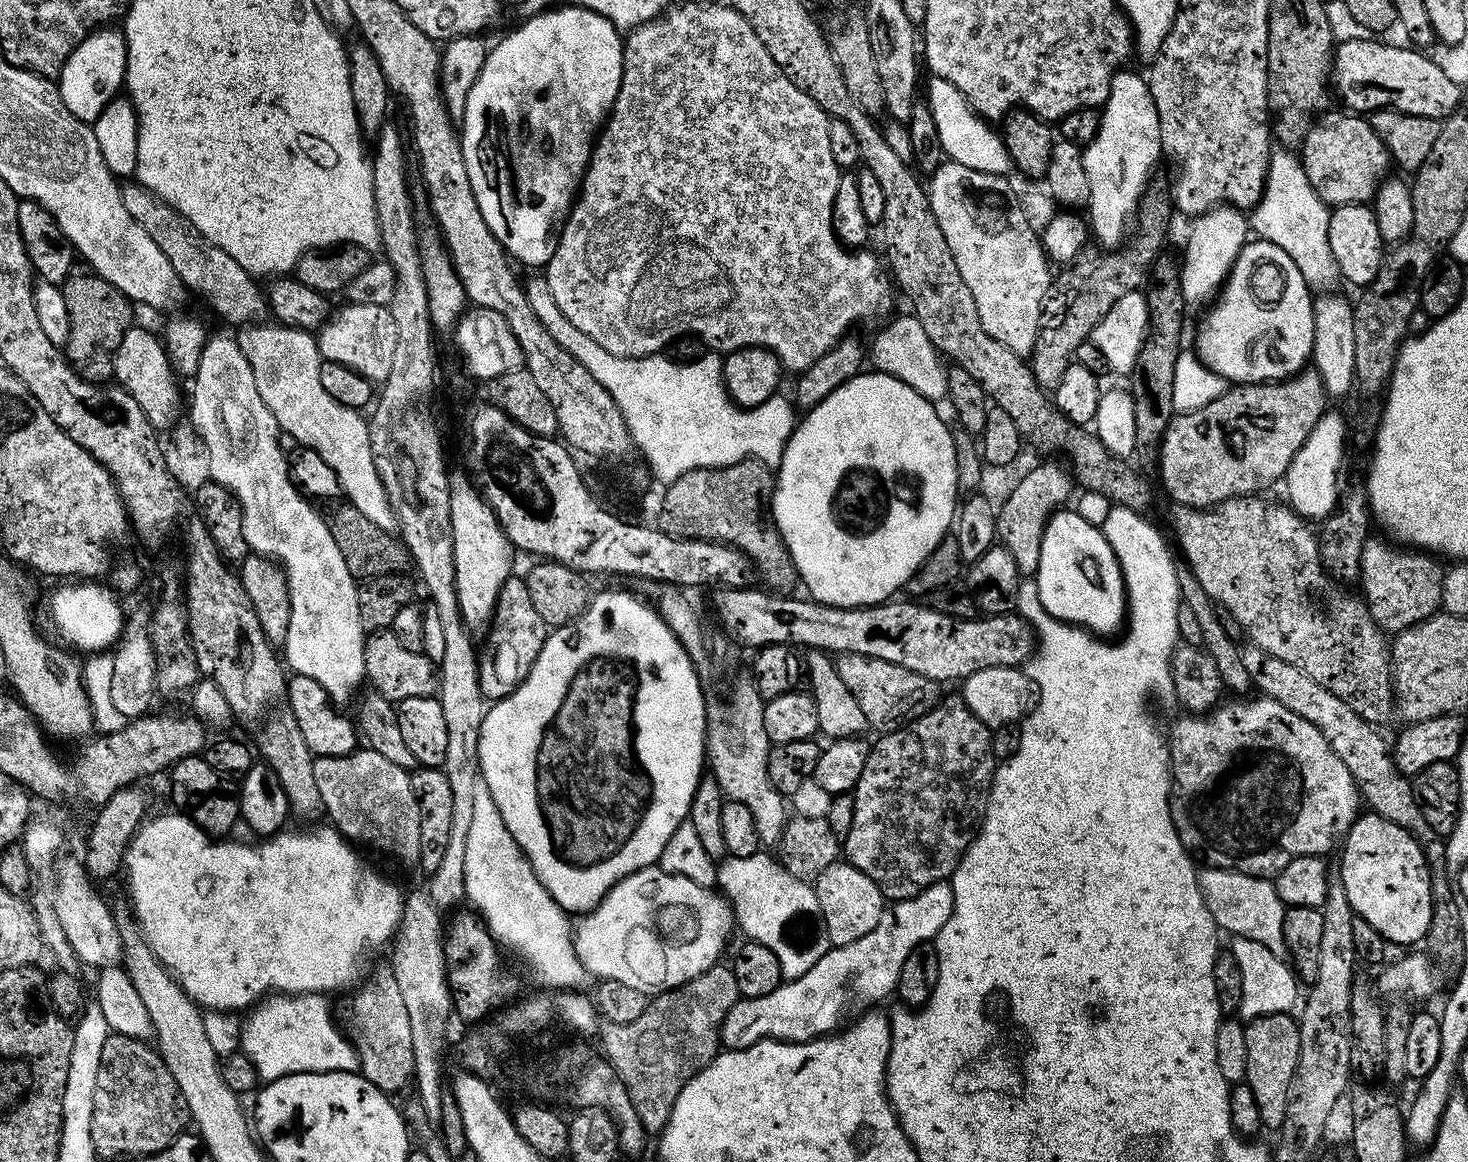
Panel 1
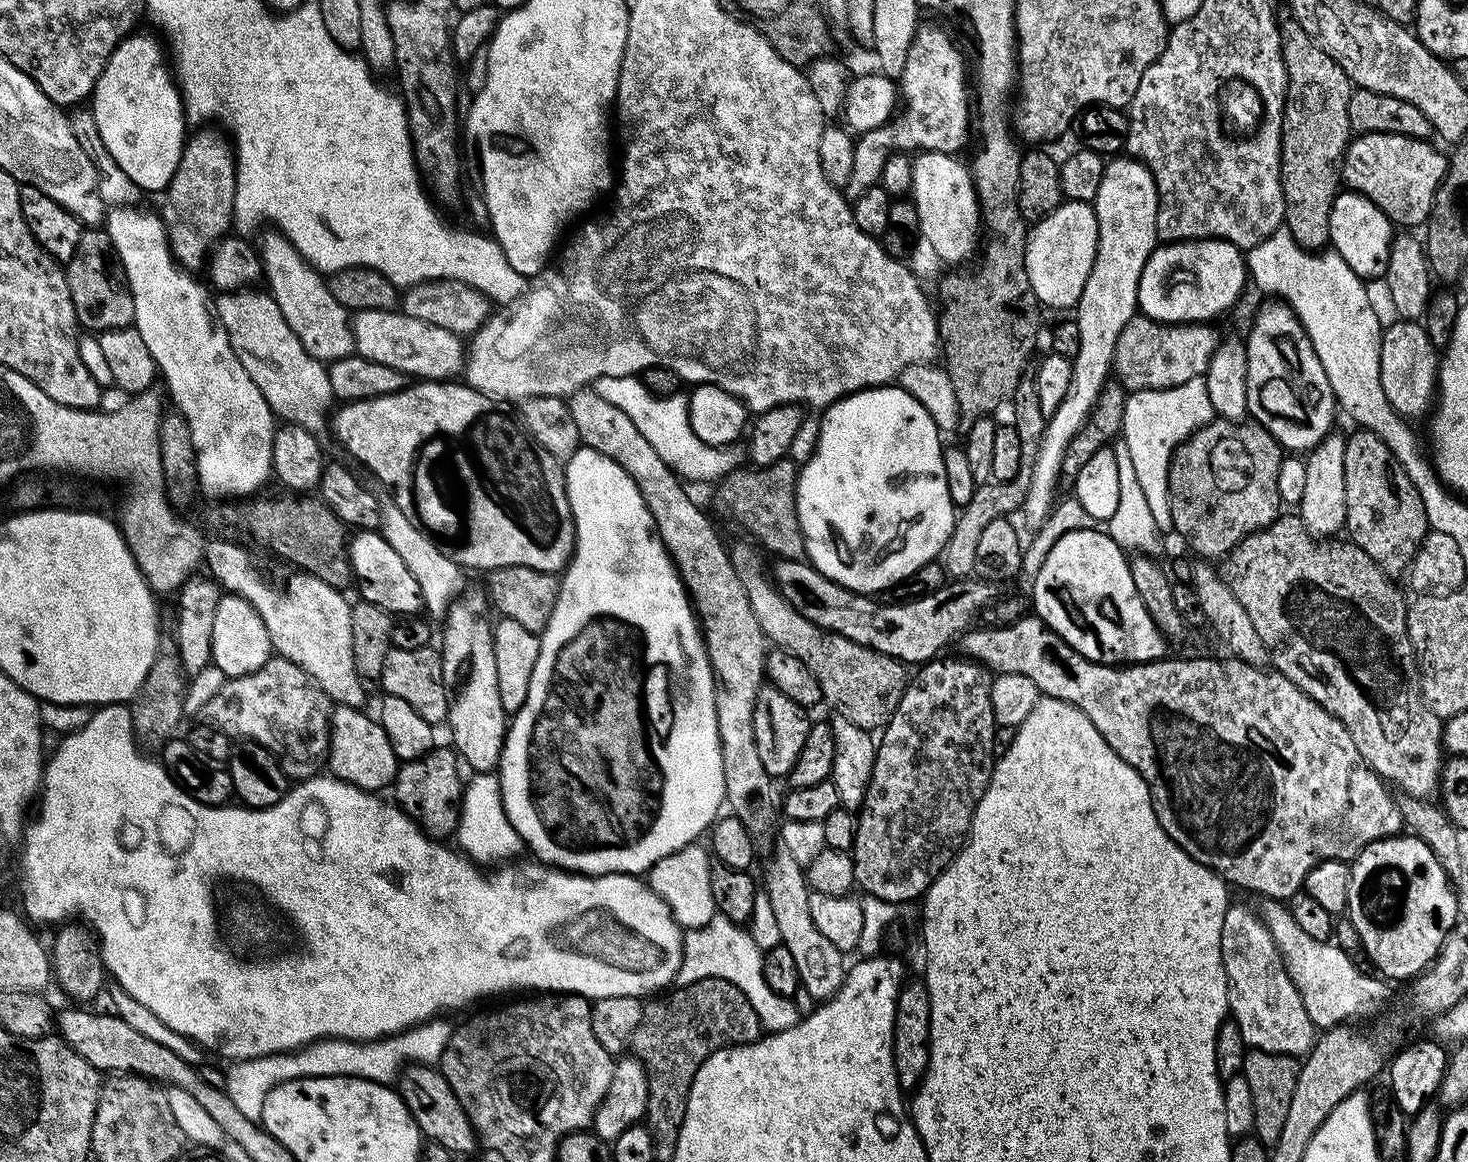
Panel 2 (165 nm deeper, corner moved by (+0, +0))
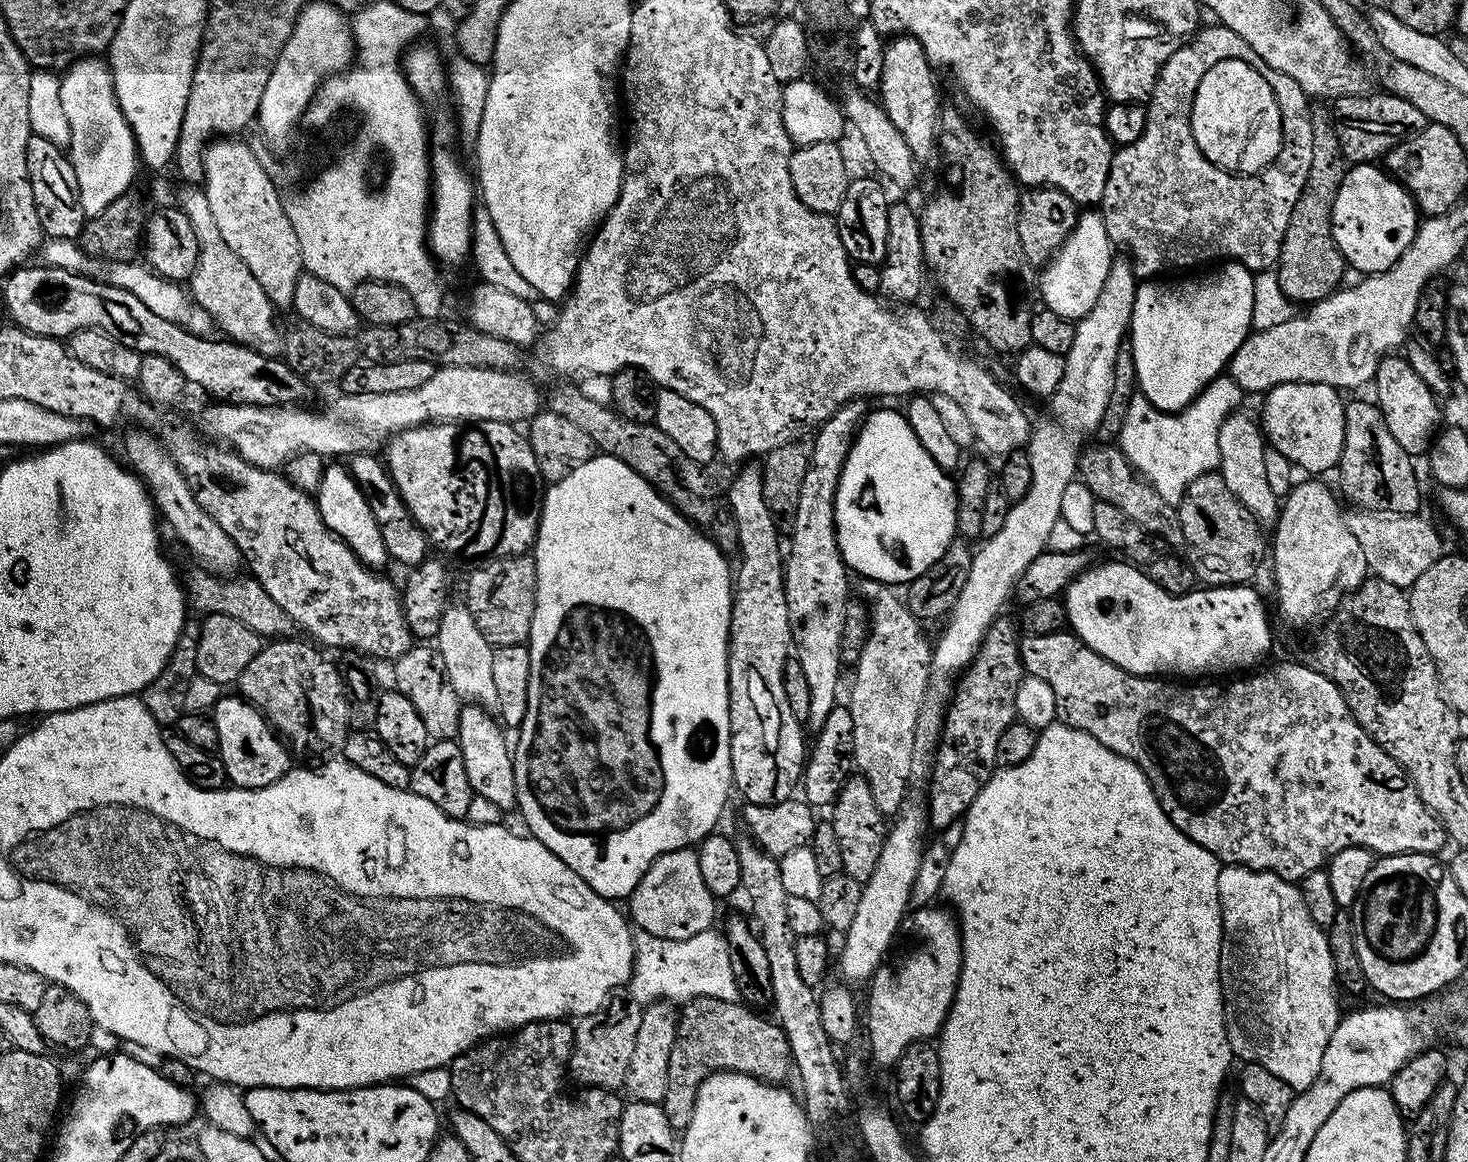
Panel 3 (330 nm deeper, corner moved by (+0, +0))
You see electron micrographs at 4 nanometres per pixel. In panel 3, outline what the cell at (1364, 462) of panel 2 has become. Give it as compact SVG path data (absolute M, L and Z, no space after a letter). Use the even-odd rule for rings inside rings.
M1371 399L1348 400L1344 405L1344 445L1338 465L1340 484L1344 492L1360 510L1385 508L1391 512L1416 514L1420 509L1420 484L1416 481L1413 457L1390 434L1380 413L1380 407Z

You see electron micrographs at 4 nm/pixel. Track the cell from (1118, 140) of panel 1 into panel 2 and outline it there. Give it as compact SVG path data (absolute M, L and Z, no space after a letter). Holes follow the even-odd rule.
M1127 154L1109 159L1104 166L1104 177L1098 185L1094 201L1098 218L1098 250L1090 278L1074 309L1074 319L1078 326L1078 354L1072 362L1072 381L1062 406L1047 417L1044 436L1030 474L1030 486L1026 490L1022 517L1030 527L1036 528L1052 512L1052 499L1056 496L1056 483L1061 483L1060 467L1066 454L1066 446L1078 434L1086 422L1098 394L1110 379L1113 371L1114 350L1118 334L1137 315L1138 282L1142 278L1142 266L1150 254L1158 247L1156 219L1160 195L1152 172L1143 160Z

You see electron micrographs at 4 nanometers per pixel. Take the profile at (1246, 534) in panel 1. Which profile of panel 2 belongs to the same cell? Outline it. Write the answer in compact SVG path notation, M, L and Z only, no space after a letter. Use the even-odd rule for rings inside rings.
M1281 514L1270 526L1250 534L1241 544L1234 546L1234 550L1228 553L1223 561L1225 564L1224 568L1222 567L1222 575L1224 581L1230 586L1230 590L1234 590L1234 598L1238 598L1246 614L1250 614L1250 619L1253 620L1254 627L1258 629L1262 642L1266 642L1271 667L1281 672L1286 678L1290 678L1294 686L1298 686L1307 696L1314 698L1314 702L1318 702L1331 716L1338 718L1342 726L1346 726L1346 730L1350 730L1350 738L1354 738L1354 746L1358 746L1358 754L1362 754L1364 761L1380 775L1381 780L1394 786L1397 784L1401 788L1399 791L1405 796L1413 796L1419 800L1432 800L1440 787L1440 770L1446 756L1444 726L1441 717L1435 716L1424 703L1424 693L1420 690L1418 653L1414 650L1408 633L1409 601L1404 600L1403 594L1392 585L1395 583L1388 573L1383 572L1376 565L1374 558L1370 558L1366 550L1362 550L1354 543L1341 540L1340 538L1314 538L1299 515Z

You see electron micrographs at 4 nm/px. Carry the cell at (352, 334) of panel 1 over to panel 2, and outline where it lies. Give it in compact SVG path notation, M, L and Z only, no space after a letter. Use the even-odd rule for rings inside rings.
M268 231L264 241L258 244L260 261L264 264L263 279L266 284L268 280L270 294L274 302L278 302L278 310L282 310L282 318L286 318L290 330L298 334L298 342L302 342L311 356L321 362L353 355L349 309L341 306L338 298L330 294L325 277L304 259L304 255L282 233Z

